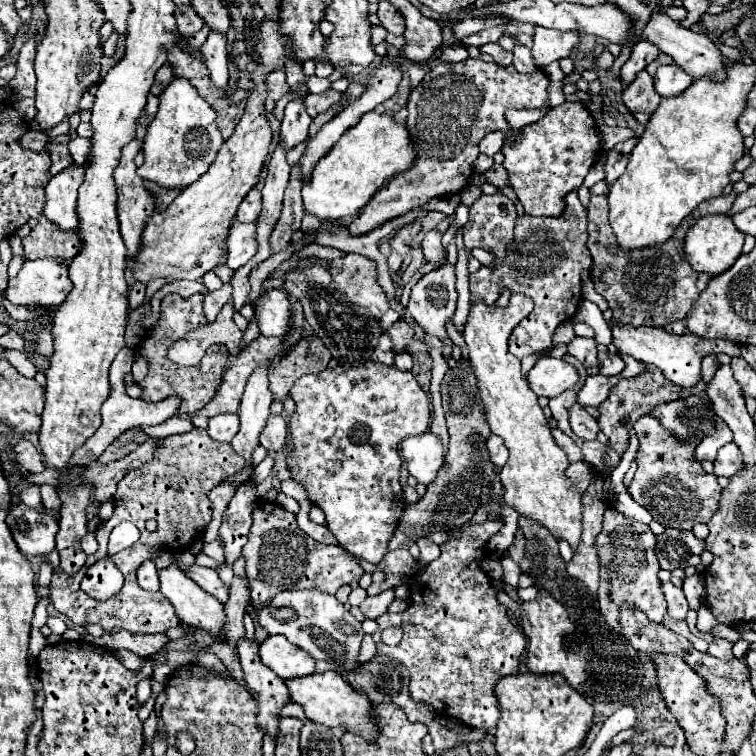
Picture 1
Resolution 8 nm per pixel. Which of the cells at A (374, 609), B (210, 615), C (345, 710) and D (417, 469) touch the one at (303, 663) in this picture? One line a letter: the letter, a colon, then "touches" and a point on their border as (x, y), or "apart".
A: apart
B: apart
C: touches (300, 675)
D: apart

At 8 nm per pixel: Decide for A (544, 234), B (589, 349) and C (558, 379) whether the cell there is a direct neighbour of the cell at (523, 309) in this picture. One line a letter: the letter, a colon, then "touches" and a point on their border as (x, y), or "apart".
A: touches (518, 325)
B: apart
C: touches (531, 388)

